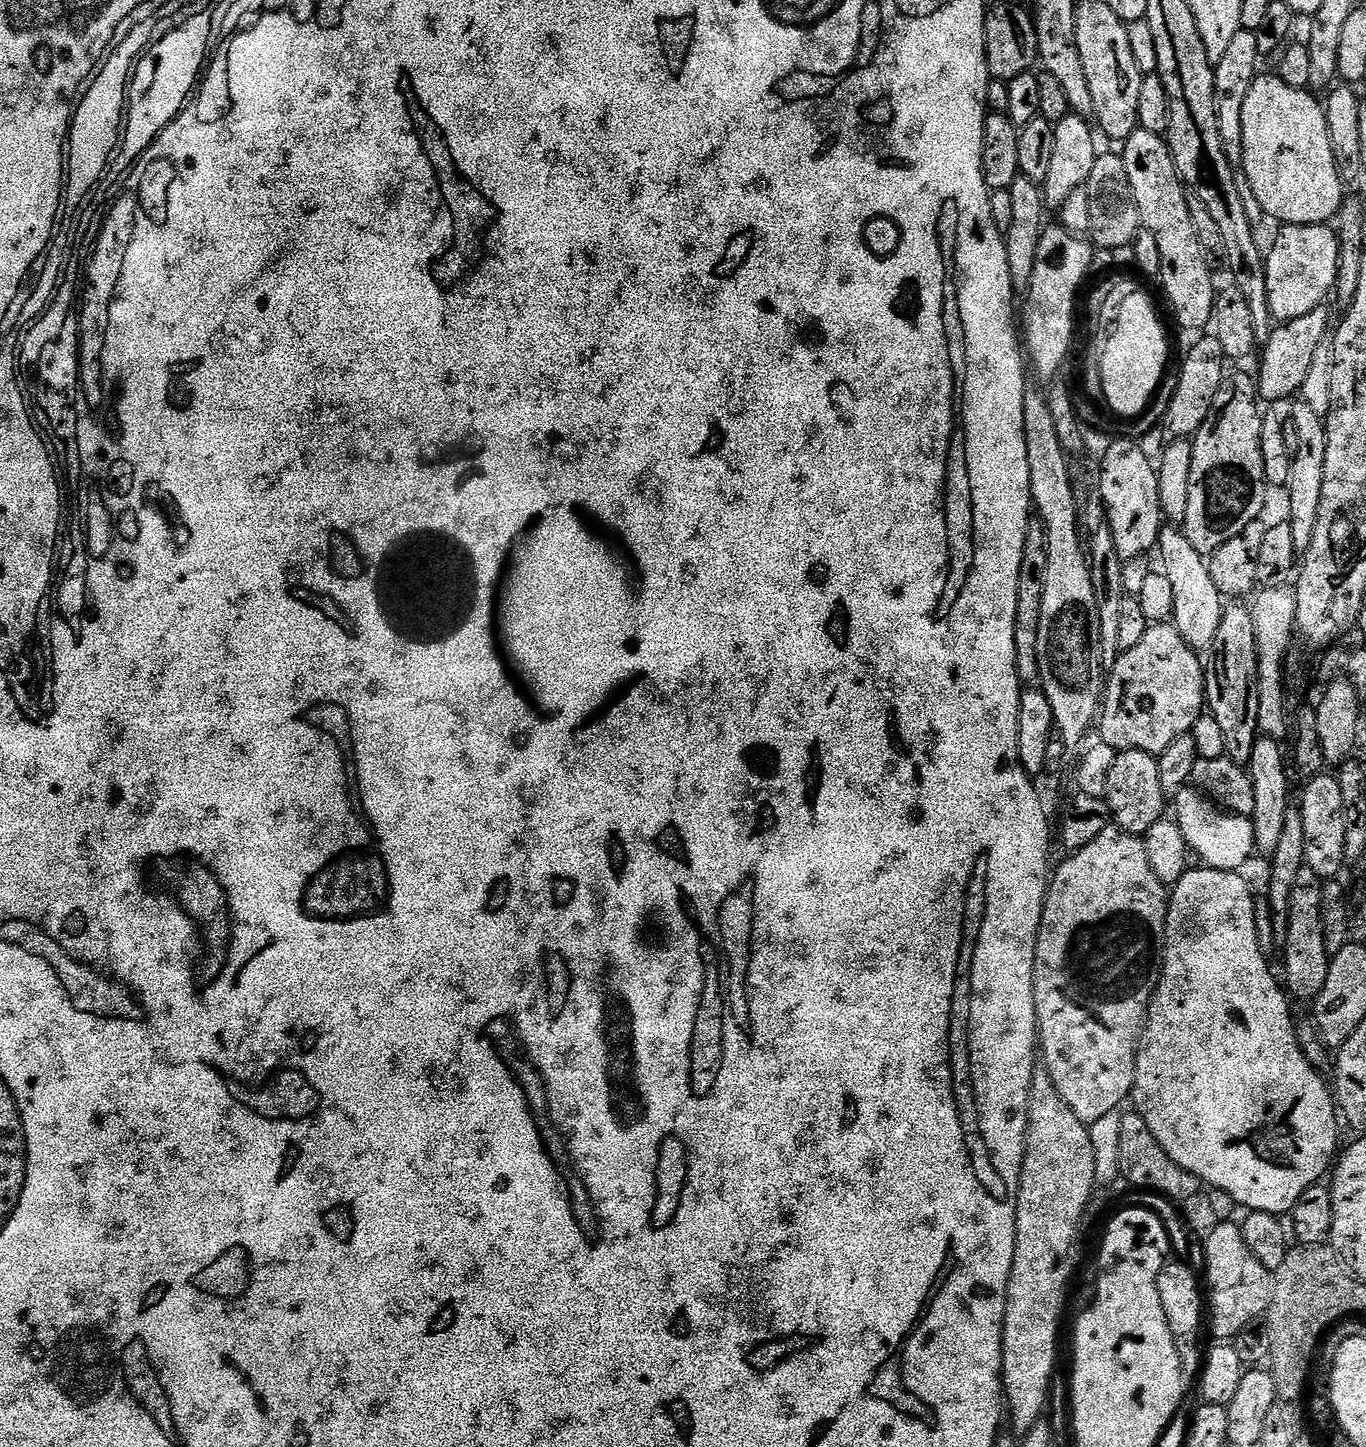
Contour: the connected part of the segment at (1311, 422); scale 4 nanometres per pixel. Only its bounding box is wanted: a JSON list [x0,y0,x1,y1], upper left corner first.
[1286,402,1326,554]

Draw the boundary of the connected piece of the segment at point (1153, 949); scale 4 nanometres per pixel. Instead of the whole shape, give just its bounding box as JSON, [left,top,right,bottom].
[1034,826,1169,1125]

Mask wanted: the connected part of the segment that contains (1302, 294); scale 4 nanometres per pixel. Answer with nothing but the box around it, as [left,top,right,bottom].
[1264,224,1340,322]

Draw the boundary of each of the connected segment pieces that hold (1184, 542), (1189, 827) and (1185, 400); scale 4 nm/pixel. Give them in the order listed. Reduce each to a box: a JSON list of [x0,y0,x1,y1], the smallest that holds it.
[[1159,526,1226,649],[1172,786,1255,872],[1139,334,1226,460]]

